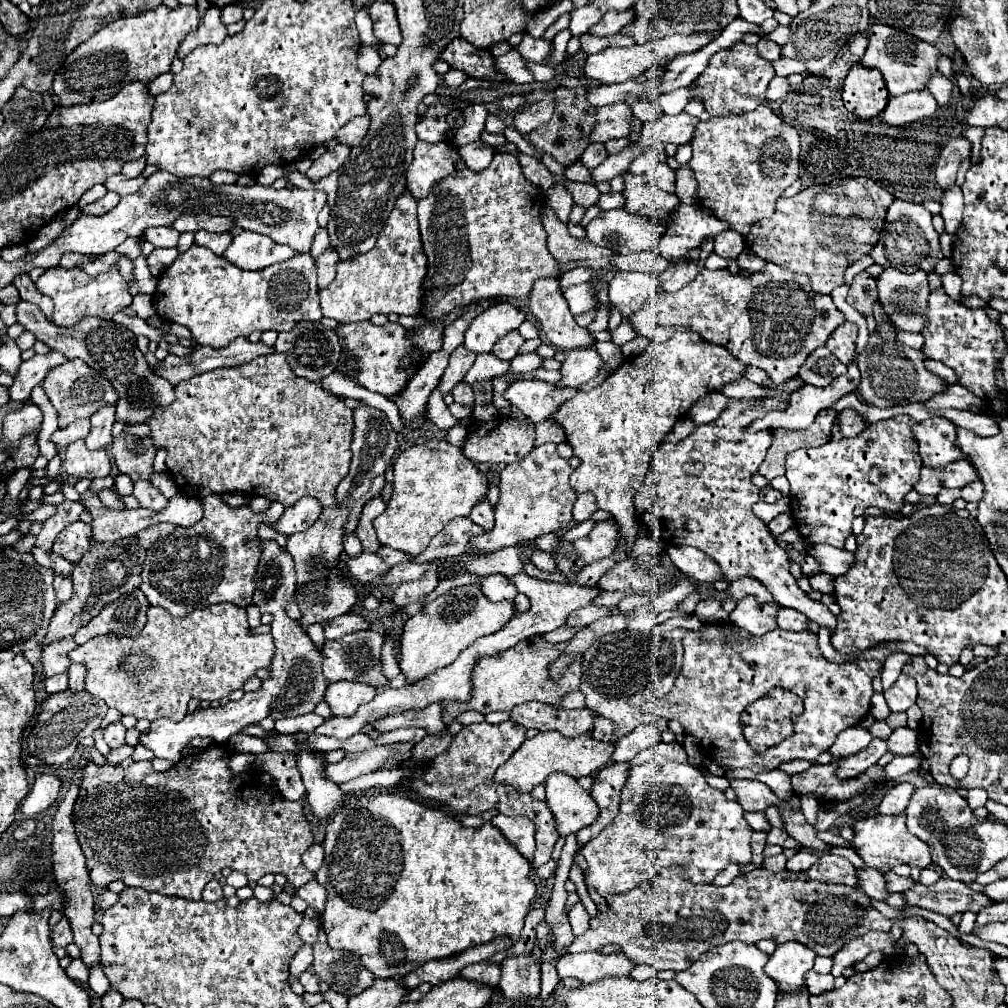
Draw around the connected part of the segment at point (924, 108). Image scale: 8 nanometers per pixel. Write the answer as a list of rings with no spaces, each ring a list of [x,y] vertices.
[[[920,89],[914,93],[904,93],[898,97],[890,97],[882,117],[888,125],[906,125],[918,119],[926,119],[936,111],[936,99],[928,89]]]

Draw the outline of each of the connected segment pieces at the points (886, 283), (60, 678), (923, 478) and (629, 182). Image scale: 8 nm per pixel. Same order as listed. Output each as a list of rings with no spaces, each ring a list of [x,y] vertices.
[[[886,269],[880,277],[878,277],[878,297],[882,303],[884,313],[890,315],[892,323],[902,329],[902,331],[922,331],[924,327],[924,309],[928,305],[928,275],[924,271],[916,271],[916,273],[900,273],[898,269]]]
[[[62,673],[62,675],[54,675],[54,677],[48,677],[46,681],[44,681],[44,685],[46,685],[46,693],[58,693],[58,691],[66,691],[68,689],[68,677],[66,677],[66,673]]]
[[[954,461],[954,465],[946,467],[920,467],[920,479],[914,485],[920,497],[938,495],[940,487],[962,487],[970,481],[976,481],[978,473],[968,461]]]
[[[624,175],[624,197],[626,197],[626,211],[630,213],[640,213],[640,215],[650,215],[658,221],[668,223],[670,213],[674,211],[676,205],[680,205],[680,199],[672,193],[664,193],[658,187],[648,185],[646,175]]]

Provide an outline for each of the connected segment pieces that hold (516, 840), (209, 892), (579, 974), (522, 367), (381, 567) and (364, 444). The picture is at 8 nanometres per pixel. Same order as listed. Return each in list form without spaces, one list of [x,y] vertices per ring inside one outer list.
[[[496,815],[492,823],[502,831],[502,835],[518,847],[522,857],[528,859],[528,863],[534,857],[534,823],[528,817],[506,817],[506,815]]]
[[[212,879],[212,881],[204,887],[202,899],[204,899],[204,901],[218,901],[218,899],[222,899],[222,885],[220,885],[220,881]]]
[[[586,951],[586,953],[576,953],[576,955],[566,955],[558,959],[558,977],[574,977],[580,979],[582,983],[594,983],[606,975],[620,977],[620,975],[630,975],[634,969],[634,961],[630,961],[622,951],[604,955],[600,951]]]
[[[526,353],[526,355],[516,355],[510,361],[510,373],[530,373],[534,369],[542,367],[542,357],[536,353]]]
[[[362,553],[358,557],[350,557],[346,567],[354,579],[358,579],[362,583],[370,583],[370,581],[374,581],[374,577],[382,577],[382,573],[386,573],[388,565],[376,553]]]
[[[360,403],[360,407],[354,409],[354,425],[356,427],[352,441],[352,463],[348,475],[340,481],[336,489],[338,505],[334,505],[334,509],[322,507],[318,521],[310,529],[288,537],[286,549],[292,555],[296,567],[296,603],[302,611],[298,625],[304,633],[314,623],[324,625],[332,617],[350,613],[352,607],[358,603],[356,585],[348,577],[344,577],[344,573],[338,567],[340,555],[344,553],[342,541],[346,533],[352,533],[358,527],[364,503],[382,493],[386,483],[384,469],[392,461],[392,455],[398,447],[396,431],[392,429],[388,417],[382,411],[376,411],[366,403]]]

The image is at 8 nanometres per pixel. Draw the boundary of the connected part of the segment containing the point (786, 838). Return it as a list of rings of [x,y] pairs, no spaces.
[[[770,829],[768,833],[768,841],[766,843],[772,843],[772,845],[780,845],[780,847],[796,847],[798,843],[794,839],[790,839],[790,835],[784,831],[784,829]]]

